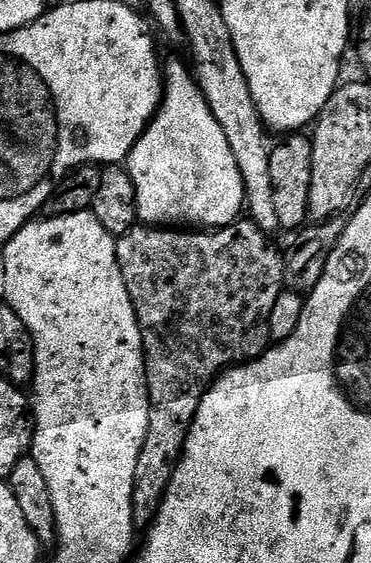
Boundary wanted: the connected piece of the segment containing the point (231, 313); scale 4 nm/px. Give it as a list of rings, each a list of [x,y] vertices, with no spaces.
[[[246,217],[227,227],[213,229],[136,225],[128,233],[117,236],[116,257],[140,325],[142,352],[146,358],[146,389],[150,393],[148,433],[136,461],[132,493],[135,524],[154,522],[206,390],[223,371],[259,359],[271,346],[268,317],[272,317],[272,305],[276,305],[276,297],[284,290],[286,264],[283,252],[278,252],[270,239],[273,238]]]

